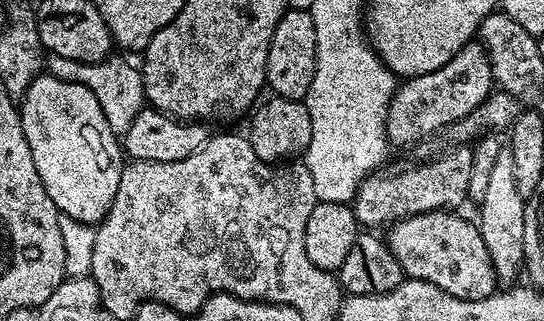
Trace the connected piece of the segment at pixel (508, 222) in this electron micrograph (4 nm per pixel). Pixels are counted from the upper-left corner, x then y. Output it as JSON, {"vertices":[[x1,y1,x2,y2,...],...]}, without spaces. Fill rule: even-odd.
{"vertices":[[504,150,492,165,488,178,488,187,481,194,476,223,480,238,484,238,484,246,488,246,488,258,492,262,495,281,510,286,514,280,524,272,526,259,524,258,524,214,526,213,526,200,516,190,516,178,512,167,512,154]]}

